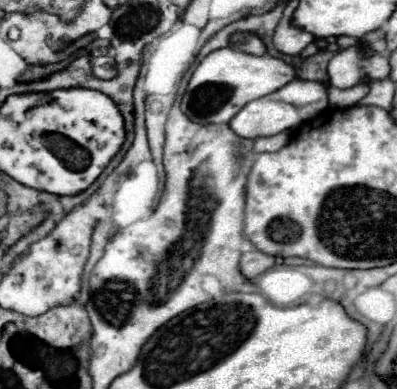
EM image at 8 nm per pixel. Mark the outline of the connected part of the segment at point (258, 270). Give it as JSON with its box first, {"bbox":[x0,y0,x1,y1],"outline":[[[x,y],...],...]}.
{"bbox":[240,250,274,278],"outline":[[[258,250],[246,252],[246,254],[240,258],[240,272],[242,272],[242,276],[246,276],[246,278],[256,278],[256,276],[260,276],[262,272],[270,270],[272,266],[274,266],[274,256],[264,254],[264,252],[258,252]]]}

